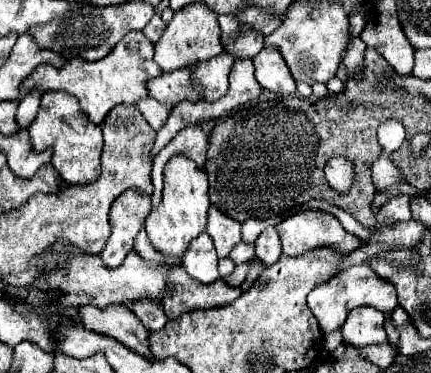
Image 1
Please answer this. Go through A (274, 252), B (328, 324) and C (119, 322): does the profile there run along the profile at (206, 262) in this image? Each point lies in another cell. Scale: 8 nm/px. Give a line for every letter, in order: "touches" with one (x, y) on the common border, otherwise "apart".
A: apart
B: apart
C: apart

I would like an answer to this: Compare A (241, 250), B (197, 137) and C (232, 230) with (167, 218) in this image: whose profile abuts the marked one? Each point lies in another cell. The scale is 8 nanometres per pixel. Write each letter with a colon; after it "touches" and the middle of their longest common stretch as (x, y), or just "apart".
A: apart
B: touches (164, 169)
C: touches (207, 217)

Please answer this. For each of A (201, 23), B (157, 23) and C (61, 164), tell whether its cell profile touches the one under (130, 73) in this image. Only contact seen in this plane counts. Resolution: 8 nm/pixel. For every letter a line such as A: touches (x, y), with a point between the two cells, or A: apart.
A: touches (155, 60)
B: touches (147, 38)
C: touches (78, 102)

